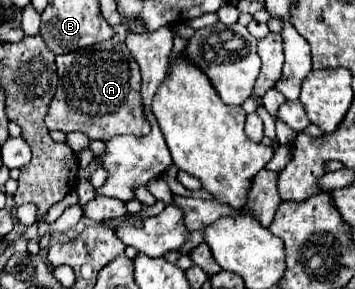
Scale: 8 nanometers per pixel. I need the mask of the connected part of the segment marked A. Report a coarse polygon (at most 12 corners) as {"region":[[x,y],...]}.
{"region":[[113,39],[57,55],[45,125],[147,135],[139,65]]}

